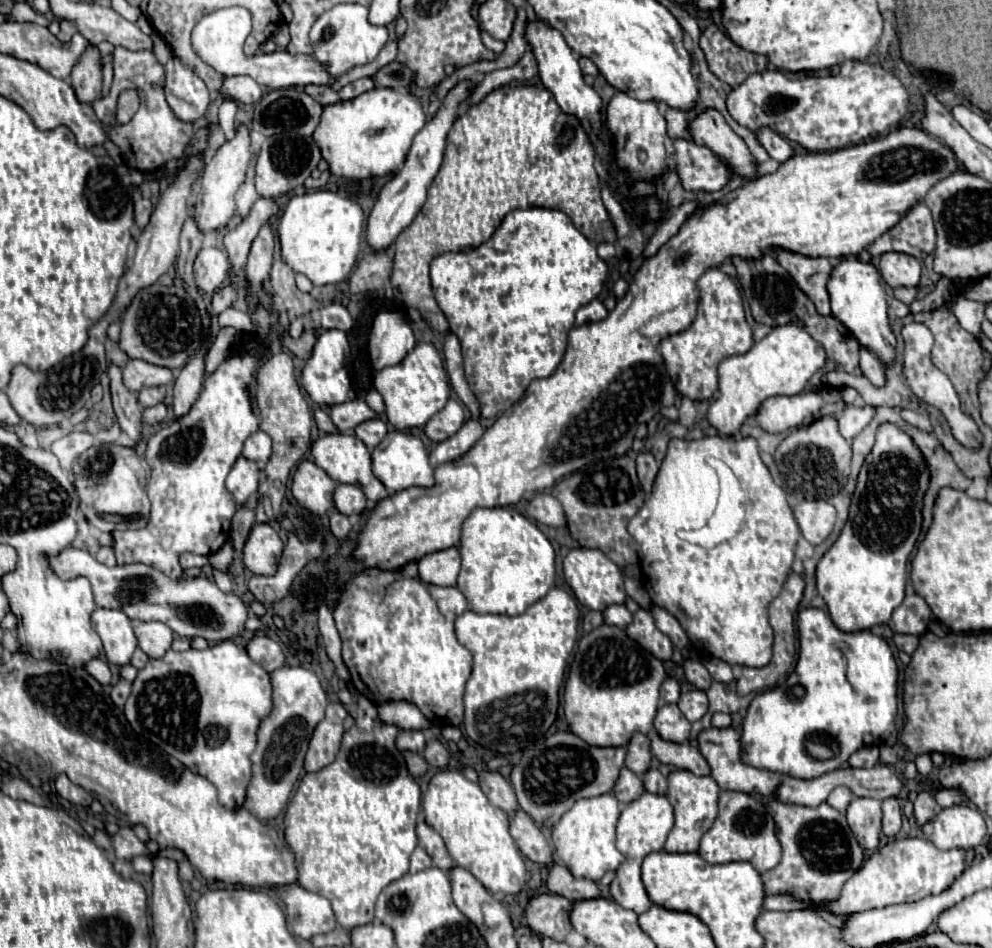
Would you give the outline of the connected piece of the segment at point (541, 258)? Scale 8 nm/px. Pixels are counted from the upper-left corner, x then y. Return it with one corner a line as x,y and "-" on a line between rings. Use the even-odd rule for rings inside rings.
525,208
525,210
513,210
509,212
501,226
495,230
495,234
483,242
481,246
469,250
469,252
447,252
437,256
431,262
431,282
433,282
433,292
435,292
435,300
439,304
439,308
443,310
443,314
449,320
449,328
453,334
459,336
461,340
461,348
463,348
463,360
465,360
465,378
469,382
469,388
473,390
475,398
479,400
481,406
481,416
483,418
495,418
501,412
505,412
509,406
513,406
527,390
529,382
535,378
547,378
555,372
555,368
559,366
563,354
565,354
565,346
567,346
567,332
573,328
575,324
575,312
589,304
591,300
595,300
603,288
603,280
607,276
607,266
605,262
597,256
595,244
591,244
571,222
571,218
561,212
561,210
549,210
549,208

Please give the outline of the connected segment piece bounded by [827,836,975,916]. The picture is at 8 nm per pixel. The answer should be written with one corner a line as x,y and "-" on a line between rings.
893,838
883,848
879,848
855,874
845,882
837,900
827,906
833,916
855,914
871,908
885,908
891,904
909,904
923,900
925,896
935,896
947,890
963,868
975,858
967,850
939,850
929,840
917,838

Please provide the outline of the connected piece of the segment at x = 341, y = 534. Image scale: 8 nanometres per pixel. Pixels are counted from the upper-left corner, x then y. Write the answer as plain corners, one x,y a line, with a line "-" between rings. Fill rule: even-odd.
331,512
331,532
337,536
337,538
345,538
349,532
351,532
351,522
345,514
341,512

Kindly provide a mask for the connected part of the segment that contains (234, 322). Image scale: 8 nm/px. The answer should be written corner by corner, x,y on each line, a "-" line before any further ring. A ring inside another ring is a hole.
241,306
229,308
229,310
225,310
225,312
219,314
219,326
221,326
221,328
233,326
233,328
237,328
237,330
241,330
241,332
243,332
243,330
253,332
253,330
257,330
257,326
253,326
249,312
251,312
249,306
247,306
247,308
241,308

